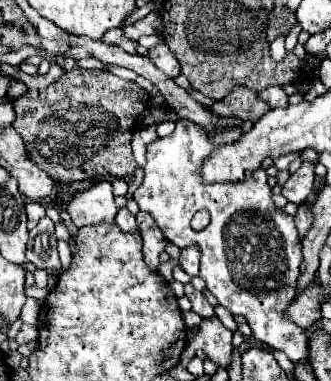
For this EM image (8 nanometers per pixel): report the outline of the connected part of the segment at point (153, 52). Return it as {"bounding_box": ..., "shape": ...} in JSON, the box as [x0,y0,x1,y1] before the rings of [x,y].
{"bounding_box":[148,44,180,76],"shape":[[[156,44],[154,48],[150,48],[148,50],[148,58],[164,72],[164,74],[168,74],[168,76],[178,76],[180,74],[180,64],[178,64],[178,60],[174,58],[174,54],[170,52],[170,48],[168,48],[168,44]]]}

